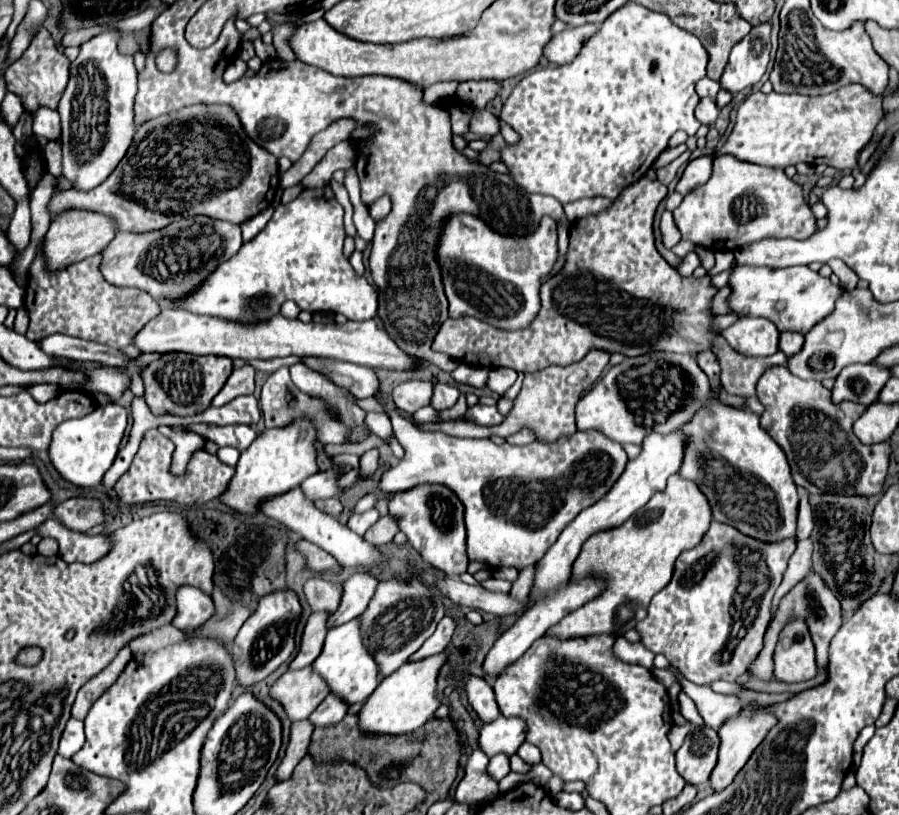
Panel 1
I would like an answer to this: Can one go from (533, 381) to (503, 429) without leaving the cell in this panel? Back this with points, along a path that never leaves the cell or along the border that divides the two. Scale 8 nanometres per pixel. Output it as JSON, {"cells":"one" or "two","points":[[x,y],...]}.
{"cells":"one","points":[[526,409]]}

